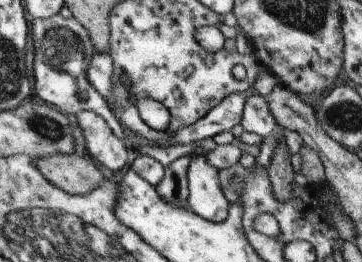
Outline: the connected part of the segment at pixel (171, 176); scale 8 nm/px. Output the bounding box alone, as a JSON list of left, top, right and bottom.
[156,146,204,210]

